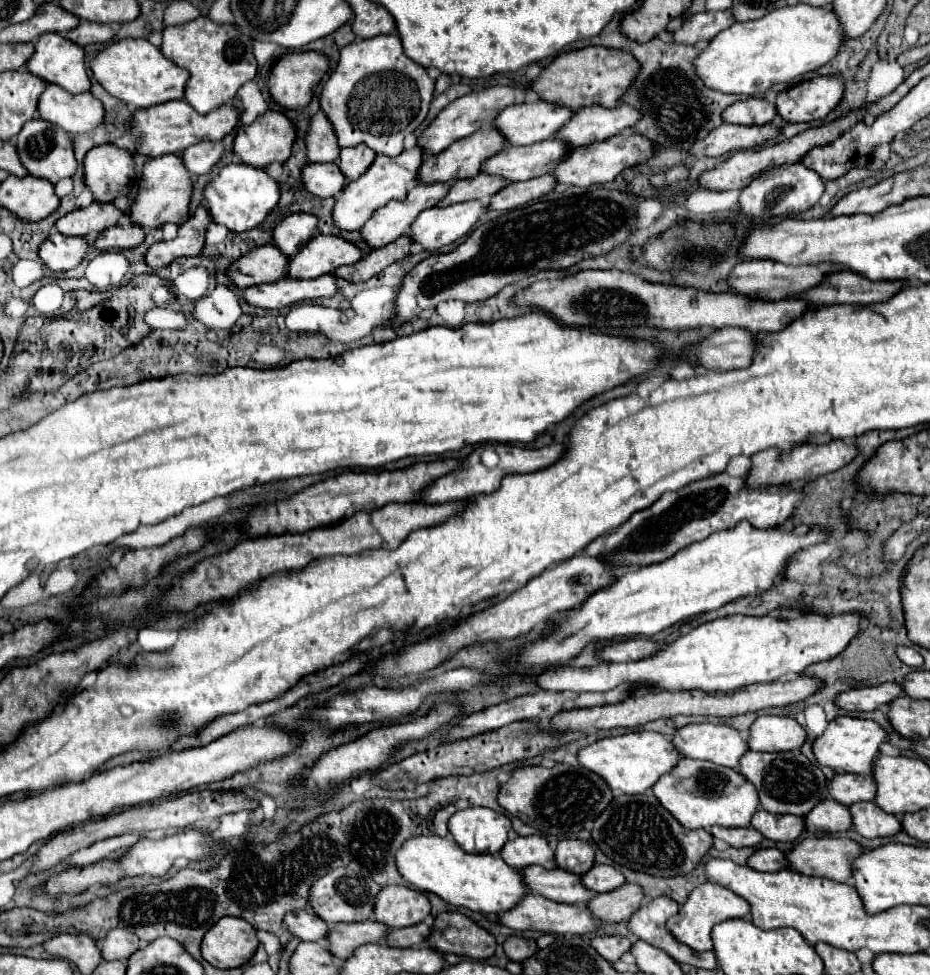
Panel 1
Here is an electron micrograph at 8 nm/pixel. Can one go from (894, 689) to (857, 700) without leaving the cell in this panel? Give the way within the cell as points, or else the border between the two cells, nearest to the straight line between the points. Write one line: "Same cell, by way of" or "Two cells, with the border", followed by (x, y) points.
Same cell, by way of (855, 698)

